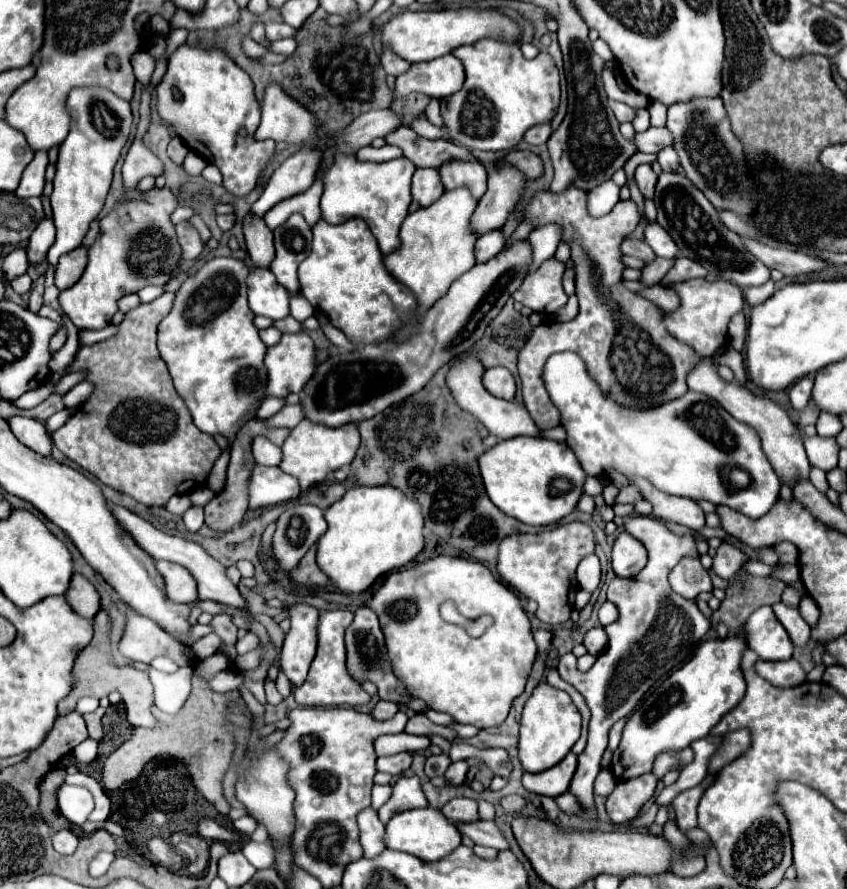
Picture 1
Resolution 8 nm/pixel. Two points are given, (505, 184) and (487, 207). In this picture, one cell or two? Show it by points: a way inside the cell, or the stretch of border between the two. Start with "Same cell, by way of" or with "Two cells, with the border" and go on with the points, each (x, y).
Same cell, by way of (492, 207)

